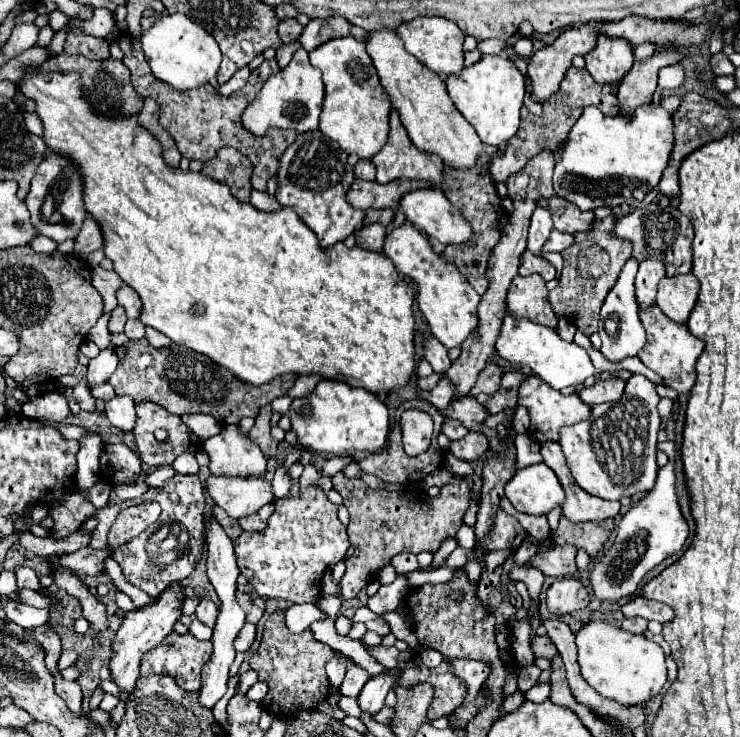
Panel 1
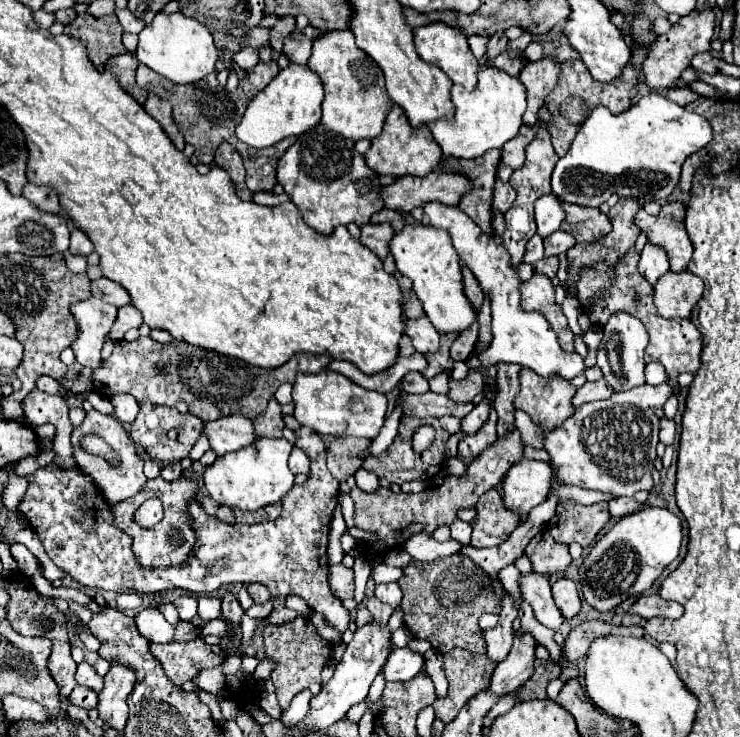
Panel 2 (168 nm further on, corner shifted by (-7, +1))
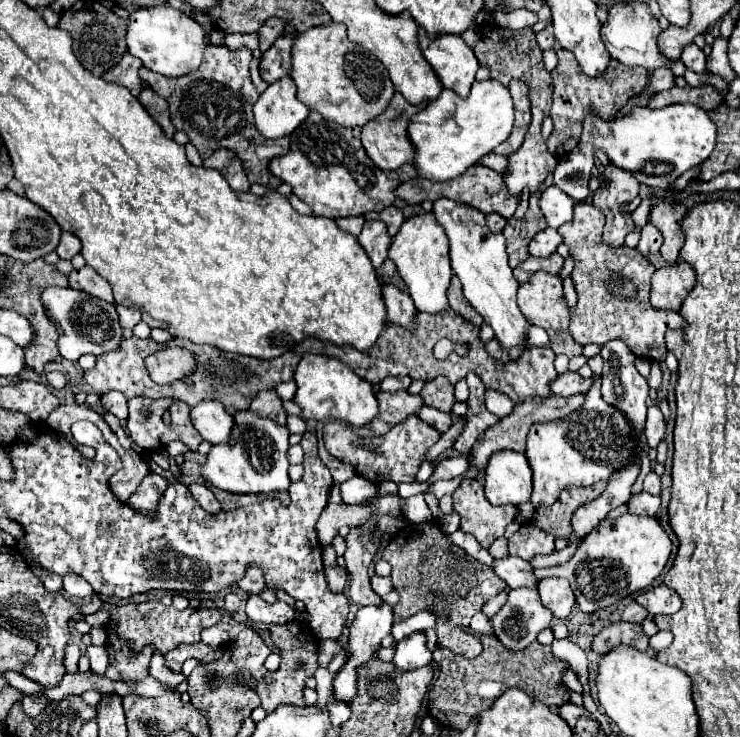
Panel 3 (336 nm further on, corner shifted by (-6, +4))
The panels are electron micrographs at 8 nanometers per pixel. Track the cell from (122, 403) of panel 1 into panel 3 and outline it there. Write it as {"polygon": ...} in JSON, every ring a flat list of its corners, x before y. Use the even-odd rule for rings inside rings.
{"polygon":[[110,391,110,393,104,393,102,399,100,399,102,407,112,413,114,417,118,417,120,421,124,421,128,417,128,405,126,405,126,397,122,393,116,393,116,391]]}

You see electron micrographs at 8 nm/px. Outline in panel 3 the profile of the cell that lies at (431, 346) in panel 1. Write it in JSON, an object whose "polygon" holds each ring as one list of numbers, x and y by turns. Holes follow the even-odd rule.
{"polygon":[[382,283,382,297,388,313,388,321,404,327,414,325,416,317,416,307,410,299,410,295,402,293,394,283]]}

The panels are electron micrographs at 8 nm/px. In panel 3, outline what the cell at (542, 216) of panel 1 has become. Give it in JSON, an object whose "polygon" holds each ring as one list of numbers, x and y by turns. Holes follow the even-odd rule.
{"polygon":[[556,185,548,187,542,197,540,197,540,209,542,215,548,223,548,227,558,229,566,219,572,217,576,201,572,201,572,197,568,197,564,191,556,189]]}

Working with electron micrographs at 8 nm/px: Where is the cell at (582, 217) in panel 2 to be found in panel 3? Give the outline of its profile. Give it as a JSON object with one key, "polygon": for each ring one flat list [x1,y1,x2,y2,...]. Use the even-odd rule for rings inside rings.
{"polygon":[[578,203,572,221,564,223,558,233,574,257,572,279,578,293,576,307,570,309,570,335,580,345,596,343,604,345,612,339,624,341,636,357,648,361,664,361,668,349,664,333,668,329,680,329,686,325,680,313,654,309,648,301,650,277,656,267,638,249,614,249,602,243,604,213,590,203]]}

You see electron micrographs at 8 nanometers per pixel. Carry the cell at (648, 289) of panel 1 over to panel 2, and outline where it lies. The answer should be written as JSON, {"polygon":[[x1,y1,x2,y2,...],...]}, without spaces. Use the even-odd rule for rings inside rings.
{"polygon":[[647,244,647,246,645,246,645,250,641,252,639,272,641,272,641,274,643,274,651,284,657,284,659,276,663,276,665,272,669,272,667,252,665,252,661,246]]}

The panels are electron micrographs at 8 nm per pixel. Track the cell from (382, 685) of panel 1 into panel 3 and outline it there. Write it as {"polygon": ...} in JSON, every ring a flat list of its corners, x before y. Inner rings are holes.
{"polygon":[[418,631,418,633,404,637,398,643,396,655,394,655,394,665,402,671,410,671,416,667,430,665,432,660,432,653,426,647,426,633,424,631]]}

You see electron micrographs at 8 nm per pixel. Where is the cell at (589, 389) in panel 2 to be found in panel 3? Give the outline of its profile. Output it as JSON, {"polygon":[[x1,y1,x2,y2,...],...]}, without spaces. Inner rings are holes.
{"polygon":[[566,371,566,373,558,375,556,381,552,381,550,389,552,389,552,393,556,393,556,395,570,397,572,393,588,393,590,385,592,385,592,379,584,379,584,377,580,377,578,373]]}

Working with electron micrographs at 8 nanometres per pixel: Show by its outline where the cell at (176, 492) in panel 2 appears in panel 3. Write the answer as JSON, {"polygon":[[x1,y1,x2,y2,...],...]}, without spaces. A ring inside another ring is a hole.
{"polygon":[[148,473,126,503,142,513,152,513,152,509,156,509,156,505,158,505,160,493,164,493,166,485,168,485,168,481,164,477,160,477,158,473]]}

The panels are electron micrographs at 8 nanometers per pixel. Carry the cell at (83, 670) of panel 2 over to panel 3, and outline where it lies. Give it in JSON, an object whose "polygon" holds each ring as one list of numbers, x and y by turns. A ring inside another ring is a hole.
{"polygon":[[68,643,66,647,64,647,64,667,66,667,66,673,76,673,78,671,78,660,81,656,79,652,79,648,74,645]]}

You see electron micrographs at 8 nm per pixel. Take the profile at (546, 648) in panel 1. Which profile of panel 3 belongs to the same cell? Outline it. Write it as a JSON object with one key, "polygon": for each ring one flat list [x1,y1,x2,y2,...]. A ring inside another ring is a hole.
{"polygon":[[612,623,608,625,604,631,600,631,594,641,592,641,592,651,604,655,612,649,616,649,618,645,628,645,628,647,636,647,640,651,648,649,648,637,644,635,642,627,638,623]]}

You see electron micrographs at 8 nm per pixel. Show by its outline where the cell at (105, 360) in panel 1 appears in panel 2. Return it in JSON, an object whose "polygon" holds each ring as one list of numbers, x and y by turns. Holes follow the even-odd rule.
{"polygon":[[89,298,71,306,71,312,79,324,79,338,83,352,77,352,77,362,89,368,101,366,101,346,109,336,109,330,117,318,117,308,97,298]]}

